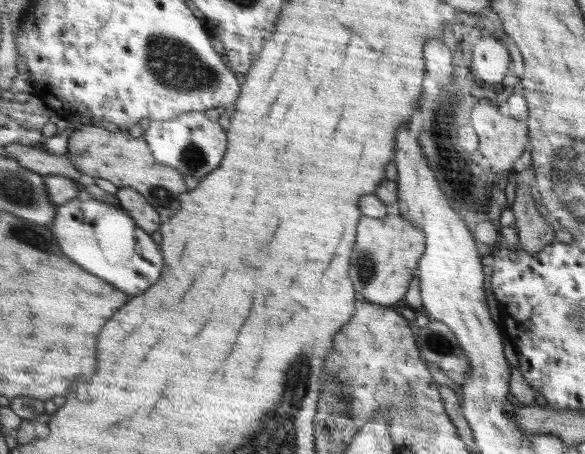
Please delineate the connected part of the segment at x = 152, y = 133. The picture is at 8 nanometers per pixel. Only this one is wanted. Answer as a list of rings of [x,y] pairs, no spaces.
[[[204,111],[186,112],[172,120],[150,121],[149,128],[141,137],[149,143],[157,162],[198,180],[216,170],[226,152],[226,132],[216,122],[210,122]]]

